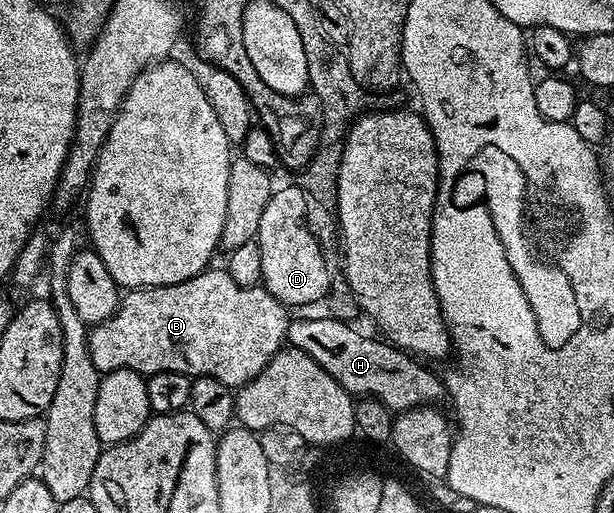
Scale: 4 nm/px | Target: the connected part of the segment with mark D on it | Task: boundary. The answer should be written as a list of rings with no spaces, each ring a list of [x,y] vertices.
[[[278,187],[267,202],[267,210],[263,210],[257,231],[256,242],[263,257],[261,284],[280,304],[293,310],[316,300],[324,301],[330,287],[331,270],[325,265],[327,256],[306,224],[307,214],[306,196],[301,188]]]

